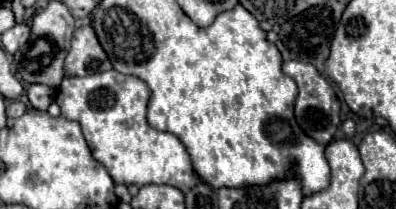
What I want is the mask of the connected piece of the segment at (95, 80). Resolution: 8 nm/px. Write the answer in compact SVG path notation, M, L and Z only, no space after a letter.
M116 70L84 78L64 78L56 92L56 104L62 110L60 116L80 124L92 158L106 166L116 184L168 184L188 192L196 184L196 174L186 146L178 136L170 132L158 132L148 126L148 98L150 90L140 78L126 76Z

